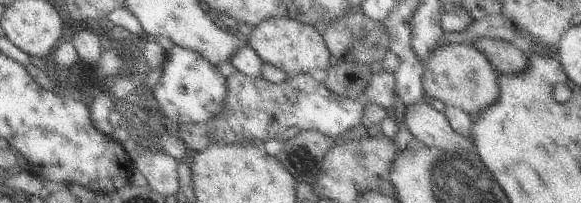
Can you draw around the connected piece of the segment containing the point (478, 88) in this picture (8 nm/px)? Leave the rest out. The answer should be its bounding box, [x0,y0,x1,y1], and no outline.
[423,43,499,117]

